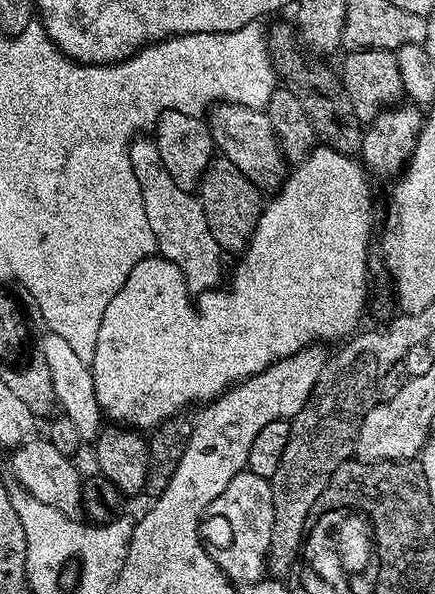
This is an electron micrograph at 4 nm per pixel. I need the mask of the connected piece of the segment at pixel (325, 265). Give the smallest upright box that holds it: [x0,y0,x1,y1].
[91,144,373,432]

